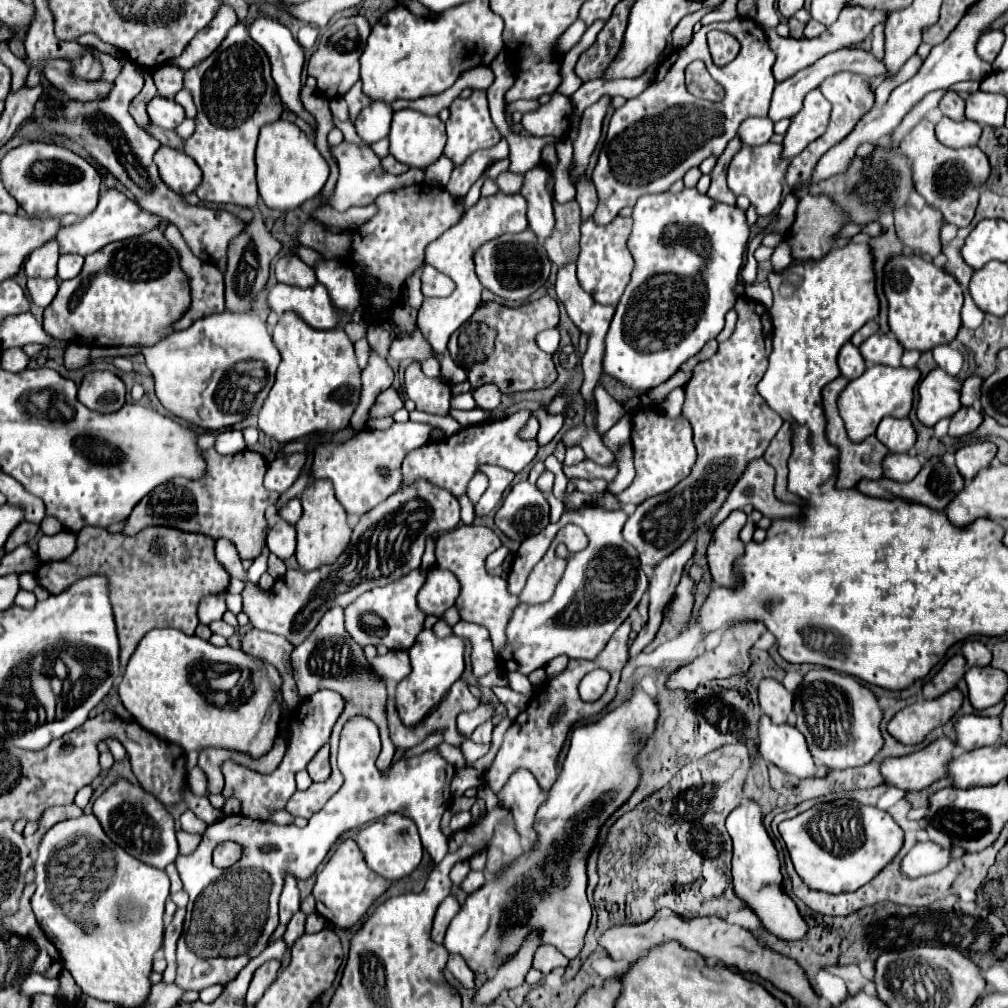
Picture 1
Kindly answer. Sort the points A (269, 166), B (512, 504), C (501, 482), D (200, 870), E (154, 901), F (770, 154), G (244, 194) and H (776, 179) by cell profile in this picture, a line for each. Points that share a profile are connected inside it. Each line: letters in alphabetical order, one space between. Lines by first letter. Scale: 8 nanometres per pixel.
A
B
C
D
E
F H
G

